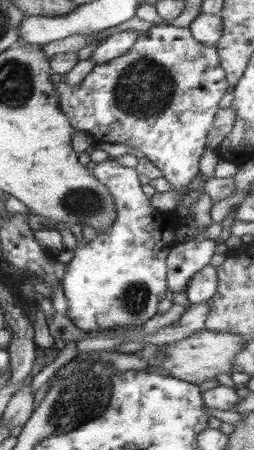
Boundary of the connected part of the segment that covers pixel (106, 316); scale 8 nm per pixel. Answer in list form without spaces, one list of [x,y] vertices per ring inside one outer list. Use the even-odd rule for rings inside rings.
[[[109,158],[96,163],[91,169],[92,176],[108,188],[117,205],[117,221],[106,230],[98,232],[96,239],[85,239],[83,244],[76,244],[72,250],[74,257],[66,266],[65,277],[61,284],[64,288],[68,310],[67,317],[82,331],[90,333],[96,330],[119,329],[124,327],[140,328],[158,312],[158,302],[168,296],[166,290],[166,256],[176,246],[174,230],[183,217],[181,210],[163,213],[153,207],[152,199],[142,190],[137,170],[122,166],[120,162]]]

